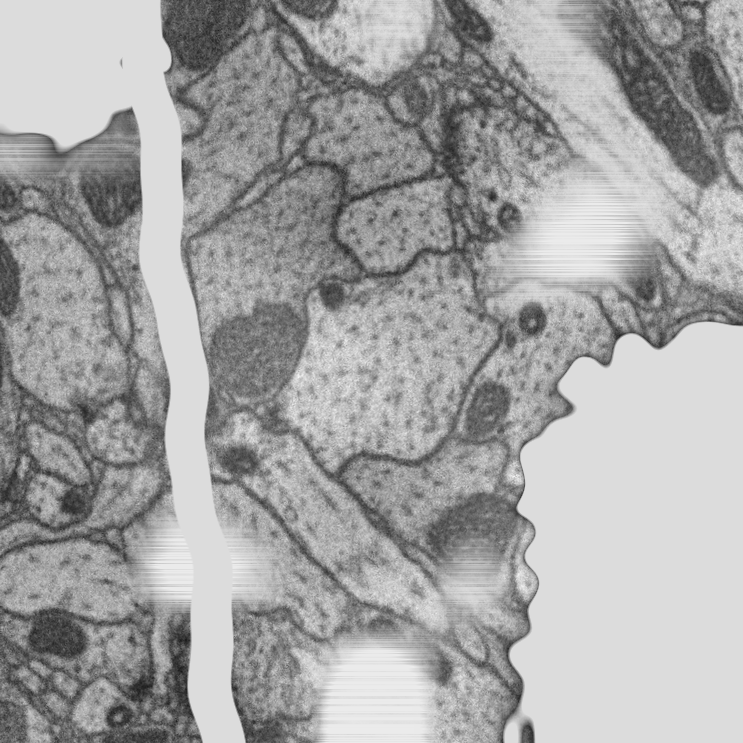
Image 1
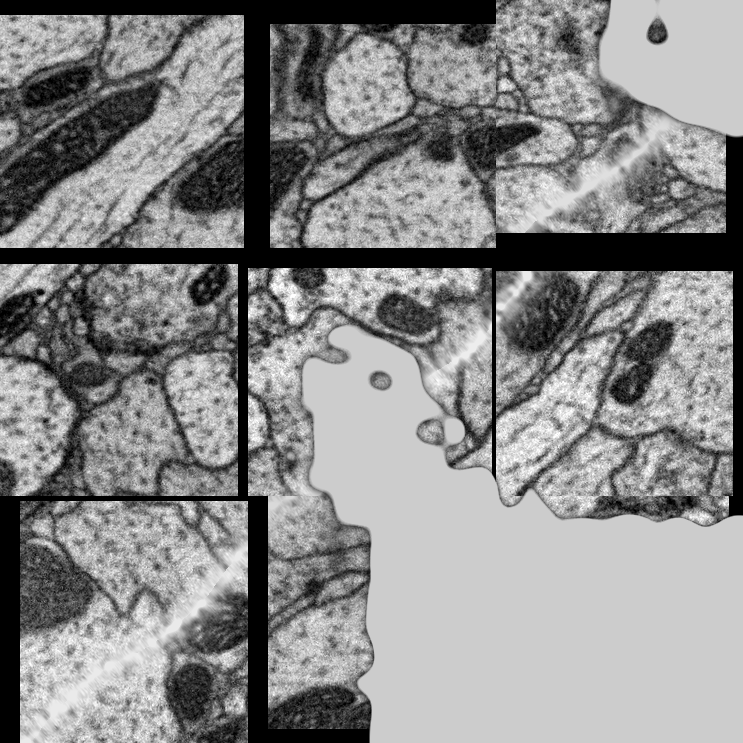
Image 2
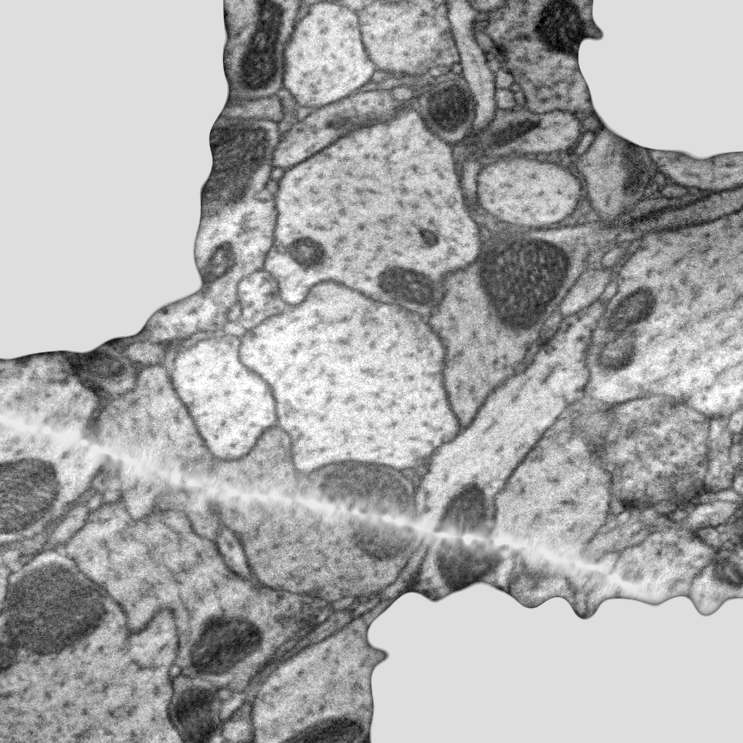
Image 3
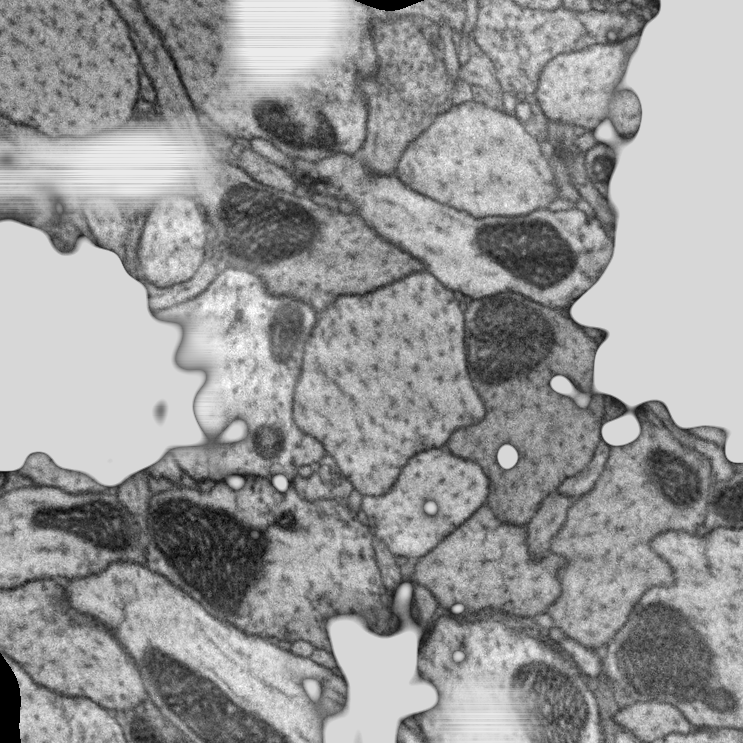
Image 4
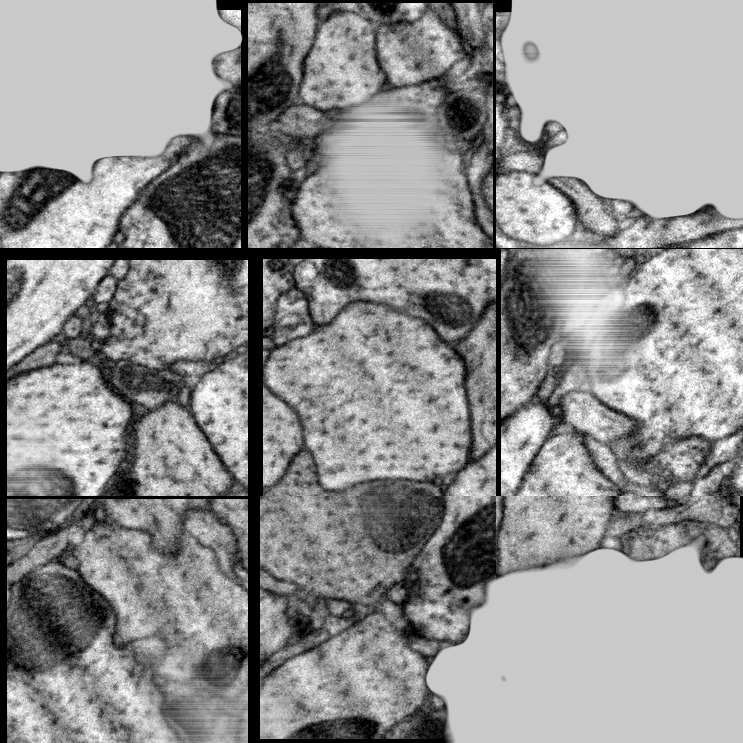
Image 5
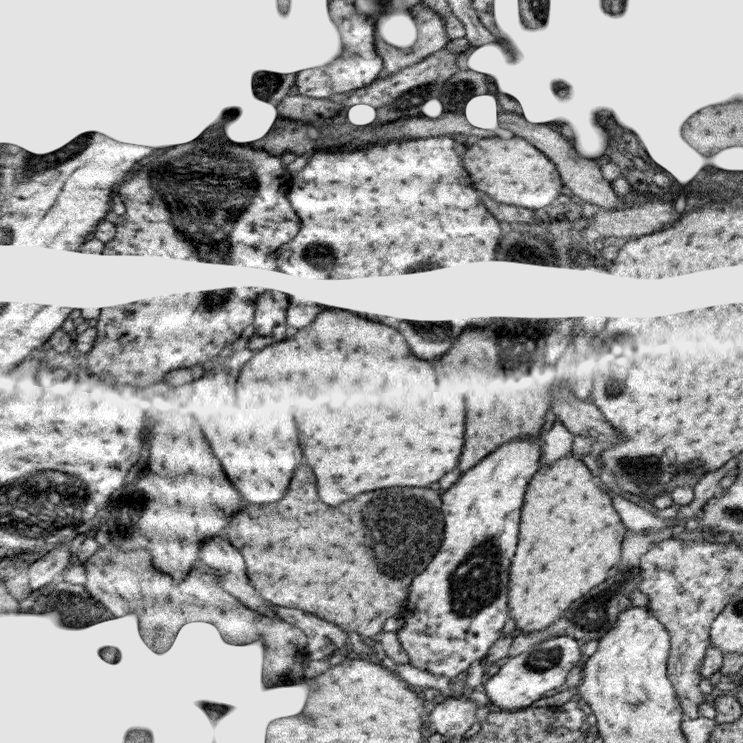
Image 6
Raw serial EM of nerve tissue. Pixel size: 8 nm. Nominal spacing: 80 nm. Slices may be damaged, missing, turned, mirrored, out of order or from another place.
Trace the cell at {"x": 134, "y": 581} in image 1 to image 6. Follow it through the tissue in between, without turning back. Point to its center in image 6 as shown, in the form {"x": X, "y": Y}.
{"x": 625, "y": 681}

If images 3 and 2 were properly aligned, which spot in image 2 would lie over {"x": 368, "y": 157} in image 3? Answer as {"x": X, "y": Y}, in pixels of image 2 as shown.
{"x": 406, "y": 191}

